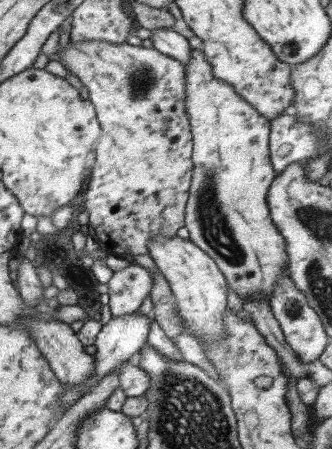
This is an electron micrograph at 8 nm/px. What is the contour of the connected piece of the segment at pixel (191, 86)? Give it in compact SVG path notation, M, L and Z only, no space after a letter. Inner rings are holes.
M198 48L190 49L190 60L184 68L184 77L185 109L188 113L194 143L191 157L194 166L192 171L191 185L188 191L189 199L187 200L185 210L185 226L187 227L187 231L189 231L190 240L215 260L215 263L219 266L219 269L225 276L228 286L237 291L243 300L247 295L251 295L251 293L263 293L262 295L270 295L270 298L266 301L270 303L274 287L278 284L280 277L283 274L287 274L288 271L286 243L283 237L281 237L280 231L277 231L277 228L275 228L273 226L273 222L271 222L271 215L269 213L268 203L266 200L269 186L272 184L273 178L277 174L270 160L270 121L265 119L253 107L253 105L245 101L243 97L235 92L235 89L233 89L231 85L227 85L225 81L221 81L221 79L217 80L217 77L213 77L212 65L209 63L209 60L206 60L203 50Z

